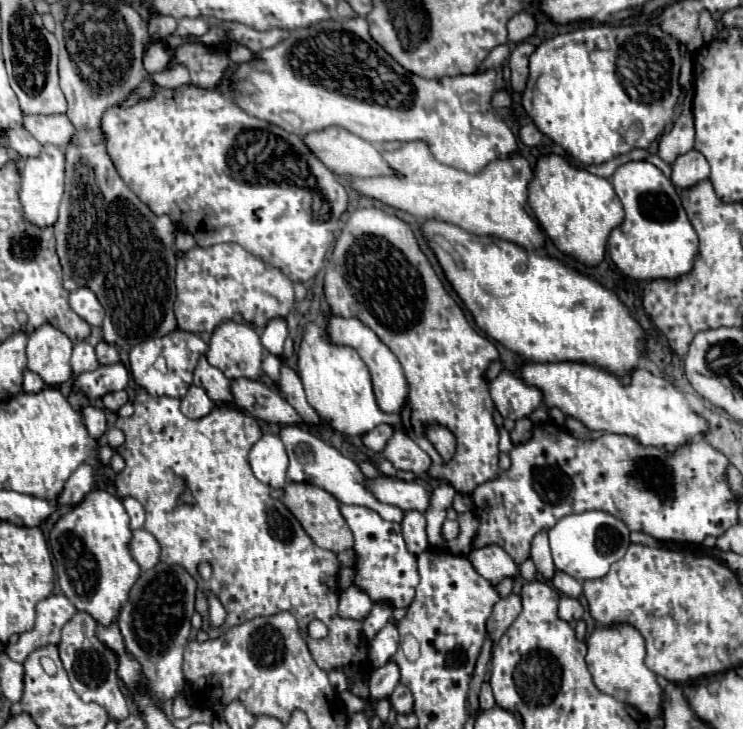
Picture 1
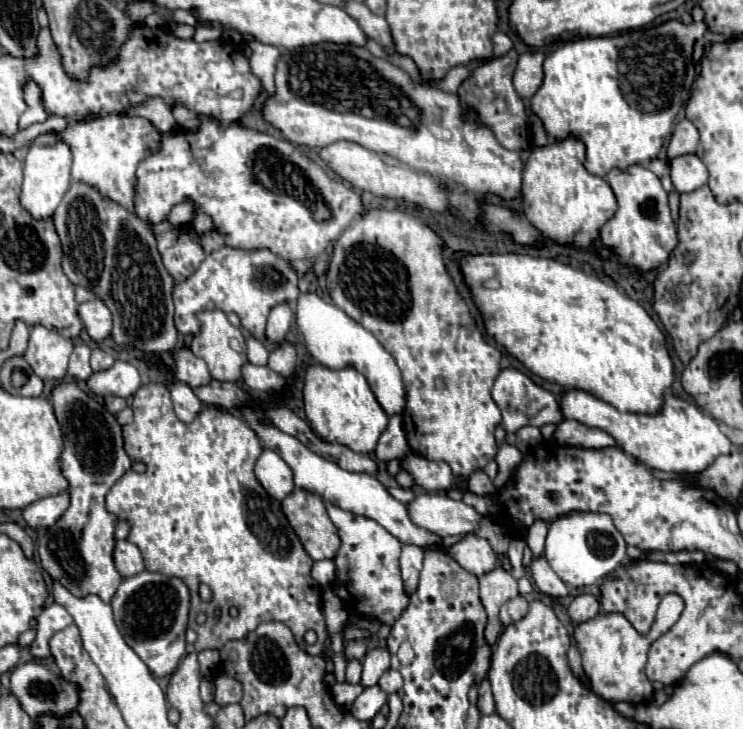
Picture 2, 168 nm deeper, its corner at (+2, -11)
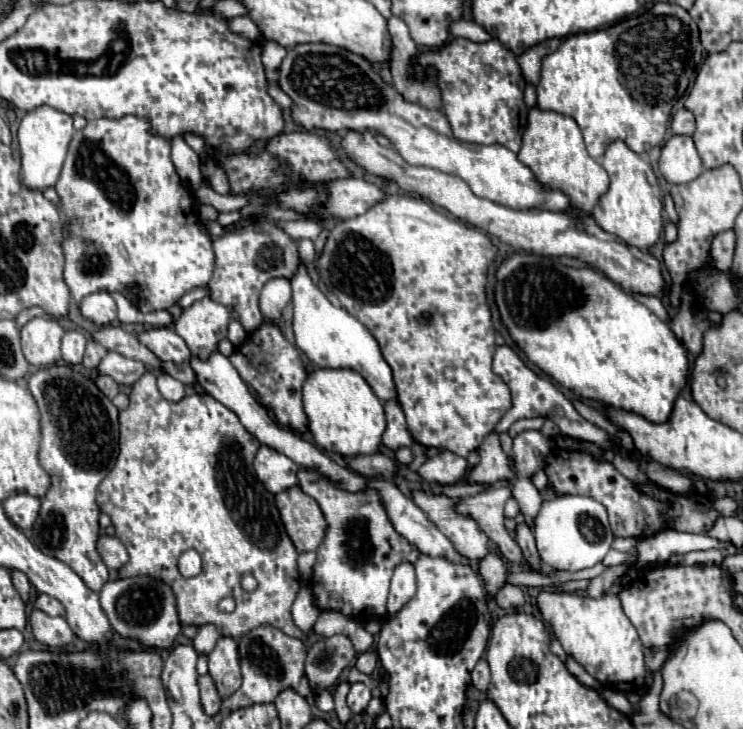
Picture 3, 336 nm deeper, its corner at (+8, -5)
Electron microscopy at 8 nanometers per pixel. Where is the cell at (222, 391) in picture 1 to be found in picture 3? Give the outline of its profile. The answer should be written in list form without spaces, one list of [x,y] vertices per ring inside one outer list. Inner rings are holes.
[[[168,327],[144,331],[138,335],[138,339],[142,341],[142,345],[146,345],[150,351],[154,351],[156,357],[162,361],[174,361],[176,365],[190,363],[192,353],[190,353],[186,341]]]

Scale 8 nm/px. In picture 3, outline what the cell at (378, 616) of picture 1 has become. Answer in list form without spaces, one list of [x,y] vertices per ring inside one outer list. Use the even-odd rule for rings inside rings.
[[[334,635],[312,643],[306,657],[306,675],[310,687],[314,691],[320,691],[336,685],[340,673],[354,657],[356,651],[350,639],[344,635]]]

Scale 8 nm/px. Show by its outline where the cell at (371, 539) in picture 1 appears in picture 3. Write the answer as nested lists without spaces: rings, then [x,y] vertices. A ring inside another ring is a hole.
[[[298,469],[298,471],[300,471],[298,485],[306,495],[316,499],[328,521],[326,539],[316,549],[318,561],[314,565],[314,577],[312,577],[314,581],[312,591],[316,597],[316,605],[322,611],[334,609],[334,611],[342,611],[348,617],[358,617],[358,619],[364,619],[364,613],[386,617],[388,613],[386,599],[388,599],[392,571],[402,561],[414,563],[418,551],[400,533],[394,531],[380,503],[378,493],[374,491],[348,493],[314,471],[308,469]]]

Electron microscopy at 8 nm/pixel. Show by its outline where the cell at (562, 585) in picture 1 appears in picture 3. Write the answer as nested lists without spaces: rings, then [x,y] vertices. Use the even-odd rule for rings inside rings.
[[[526,523],[518,525],[516,541],[518,541],[520,549],[522,549],[524,559],[526,559],[528,565],[532,567],[532,571],[542,571],[542,561],[540,561],[540,555],[538,555],[538,551],[536,551],[536,543],[534,543],[534,533],[532,533],[532,529],[530,529]]]

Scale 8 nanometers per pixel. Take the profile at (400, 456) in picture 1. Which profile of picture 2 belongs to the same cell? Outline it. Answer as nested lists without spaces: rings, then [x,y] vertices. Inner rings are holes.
[[[410,453],[404,457],[402,467],[414,477],[416,485],[426,491],[446,491],[452,487],[452,469],[444,461],[436,463]]]

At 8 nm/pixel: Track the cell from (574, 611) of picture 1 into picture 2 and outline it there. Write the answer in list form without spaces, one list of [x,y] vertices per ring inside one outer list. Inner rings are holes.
[[[582,593],[578,597],[574,597],[574,601],[570,603],[568,607],[568,615],[574,623],[580,623],[580,621],[588,621],[592,619],[596,613],[600,611],[600,601],[596,595],[590,595],[590,593]]]

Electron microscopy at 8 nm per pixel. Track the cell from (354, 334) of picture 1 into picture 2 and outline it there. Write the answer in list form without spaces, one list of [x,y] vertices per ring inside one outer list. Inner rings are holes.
[[[300,293],[296,299],[296,323],[300,333],[304,335],[304,343],[308,353],[324,367],[356,367],[356,371],[364,371],[368,385],[372,387],[378,403],[384,407],[388,415],[402,413],[406,407],[406,391],[402,383],[400,369],[392,355],[378,343],[378,339],[366,331],[360,323],[340,311],[336,305],[326,303],[316,293]]]

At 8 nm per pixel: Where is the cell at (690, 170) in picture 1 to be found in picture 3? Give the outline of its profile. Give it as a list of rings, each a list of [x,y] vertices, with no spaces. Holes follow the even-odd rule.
[[[670,137],[662,147],[660,173],[672,185],[684,185],[694,181],[702,173],[702,161],[694,147],[692,137]]]

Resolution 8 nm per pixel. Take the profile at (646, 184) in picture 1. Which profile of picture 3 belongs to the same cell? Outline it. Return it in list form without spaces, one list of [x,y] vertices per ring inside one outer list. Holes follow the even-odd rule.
[[[614,141],[606,149],[602,157],[602,167],[610,175],[610,187],[592,209],[592,219],[606,233],[618,235],[628,245],[648,251],[662,233],[662,191],[658,187],[652,167],[640,155],[630,151],[622,141]]]

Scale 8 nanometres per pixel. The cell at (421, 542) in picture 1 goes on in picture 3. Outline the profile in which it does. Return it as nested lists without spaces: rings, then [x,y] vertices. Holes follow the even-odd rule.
[[[404,561],[396,565],[394,575],[392,575],[392,585],[390,585],[390,595],[388,595],[388,615],[394,615],[410,597],[416,593],[416,575],[414,575],[414,565]]]

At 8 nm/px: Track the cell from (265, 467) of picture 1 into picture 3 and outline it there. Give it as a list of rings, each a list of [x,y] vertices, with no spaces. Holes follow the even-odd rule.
[[[262,445],[254,459],[254,471],[270,493],[280,493],[298,483],[298,465],[286,455]]]

